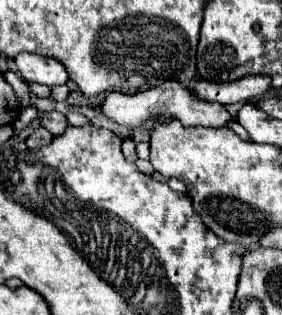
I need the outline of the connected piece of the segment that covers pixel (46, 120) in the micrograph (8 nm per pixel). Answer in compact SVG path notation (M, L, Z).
M39 112L39 122L41 122L41 126L47 128L53 136L61 134L61 132L69 126L65 114L61 114L61 112Z

